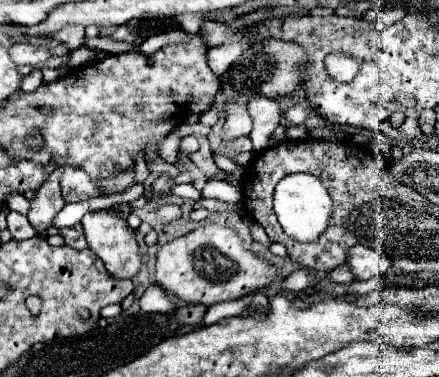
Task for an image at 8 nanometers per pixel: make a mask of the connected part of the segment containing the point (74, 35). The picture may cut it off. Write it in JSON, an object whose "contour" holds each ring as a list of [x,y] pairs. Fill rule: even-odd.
{"contour":[[[66,25],[64,29],[60,29],[60,33],[52,33],[52,37],[48,37],[48,39],[68,43],[70,49],[76,49],[84,43],[84,27],[82,25]]]}

